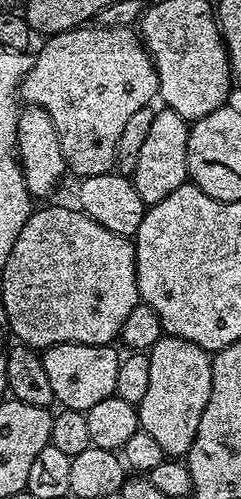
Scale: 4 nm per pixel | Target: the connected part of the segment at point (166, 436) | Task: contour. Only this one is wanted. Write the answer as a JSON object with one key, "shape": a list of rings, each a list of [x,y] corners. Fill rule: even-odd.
{"shape":[[[164,334],[146,352],[149,361],[149,389],[137,404],[139,426],[161,445],[164,456],[183,457],[197,435],[197,425],[211,392],[212,356],[202,351],[193,341],[185,341],[176,335]]]}

